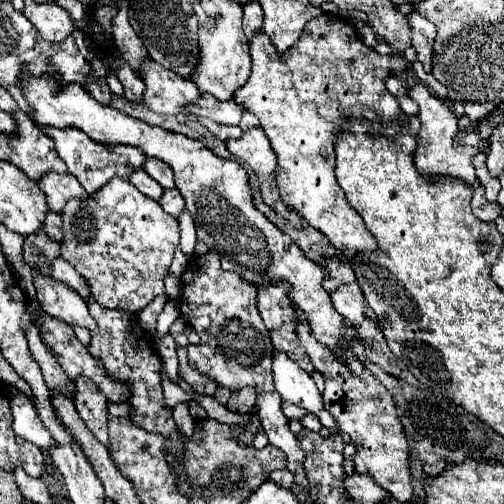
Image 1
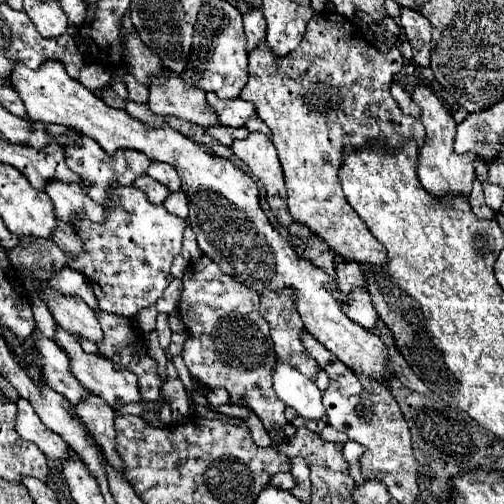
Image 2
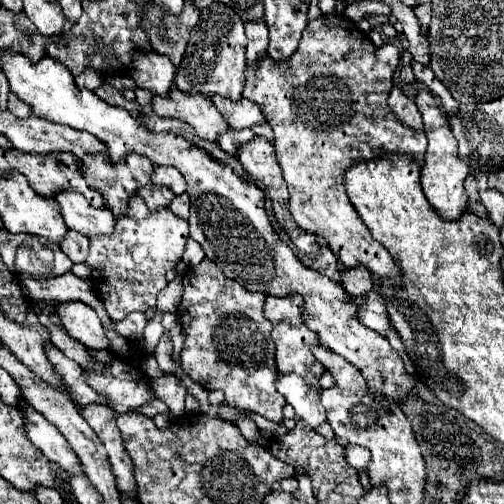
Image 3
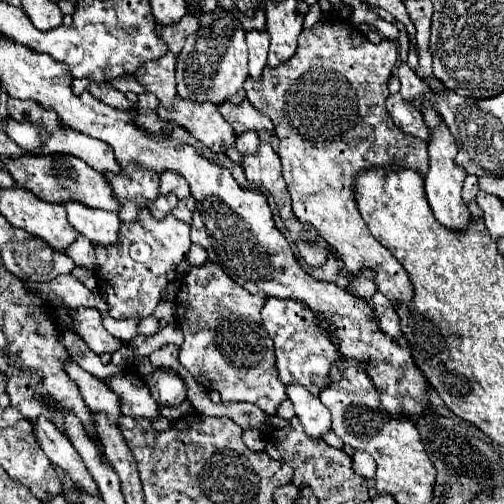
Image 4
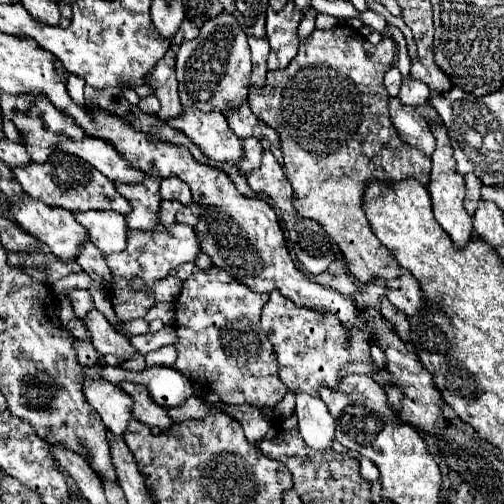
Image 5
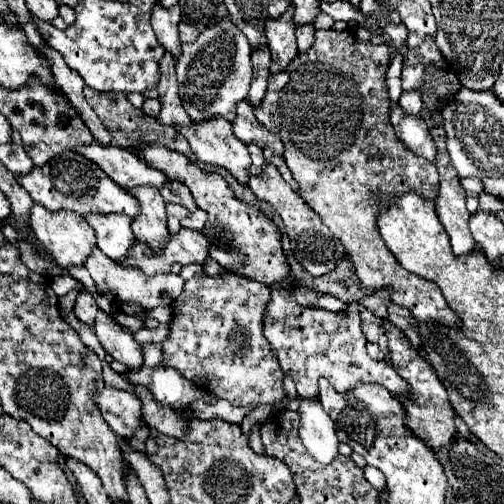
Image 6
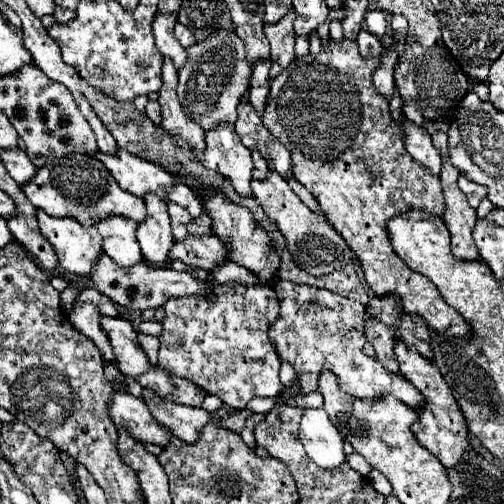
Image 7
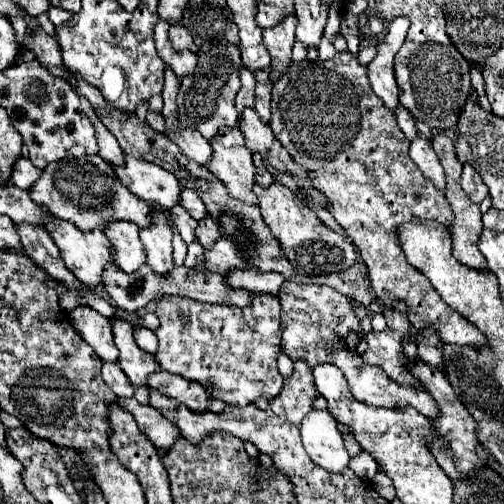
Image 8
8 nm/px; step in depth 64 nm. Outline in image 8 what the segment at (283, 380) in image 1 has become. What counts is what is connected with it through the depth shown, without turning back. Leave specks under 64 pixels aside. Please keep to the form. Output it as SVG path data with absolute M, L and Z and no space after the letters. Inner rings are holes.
M310 412L302 420L300 434L312 462L332 474L342 474L348 468L350 454L344 448L342 434L336 428L336 420L328 412Z

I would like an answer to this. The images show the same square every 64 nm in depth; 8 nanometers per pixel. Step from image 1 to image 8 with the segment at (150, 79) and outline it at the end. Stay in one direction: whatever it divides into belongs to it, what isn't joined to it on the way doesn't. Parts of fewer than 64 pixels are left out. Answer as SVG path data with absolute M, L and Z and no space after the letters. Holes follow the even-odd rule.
M226 128L224 132L218 132L210 144L214 158L212 164L208 164L208 170L226 186L232 198L256 206L258 200L252 190L256 166L244 144L240 128Z

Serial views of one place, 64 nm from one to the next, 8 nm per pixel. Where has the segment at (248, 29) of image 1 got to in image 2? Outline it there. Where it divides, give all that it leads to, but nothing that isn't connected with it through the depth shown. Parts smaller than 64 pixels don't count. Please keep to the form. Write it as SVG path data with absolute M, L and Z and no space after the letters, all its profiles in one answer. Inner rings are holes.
M262 10L256 12L248 12L248 16L244 16L244 32L248 38L248 54L258 46L266 42L266 20L262 16Z

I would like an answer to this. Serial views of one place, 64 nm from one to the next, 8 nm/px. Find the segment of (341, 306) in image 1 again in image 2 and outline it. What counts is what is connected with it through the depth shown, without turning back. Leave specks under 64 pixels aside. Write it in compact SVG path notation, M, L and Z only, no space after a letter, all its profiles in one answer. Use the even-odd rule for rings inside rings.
M366 288L354 290L350 302L344 306L344 312L346 312L346 316L350 316L350 320L358 322L360 326L364 326L368 330L374 330L380 316L374 308L374 302L368 296L370 296L370 292Z

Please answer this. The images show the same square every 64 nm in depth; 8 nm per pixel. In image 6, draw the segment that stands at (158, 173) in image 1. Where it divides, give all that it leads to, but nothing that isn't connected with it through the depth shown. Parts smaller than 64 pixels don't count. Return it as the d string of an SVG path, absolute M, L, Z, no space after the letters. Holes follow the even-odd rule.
M170 180L170 182L160 190L160 194L162 194L162 198L164 198L166 202L182 204L182 206L186 206L190 212L196 212L196 210L198 210L198 206L196 206L196 202L194 202L194 198L192 198L192 192L190 192L188 186L184 186L180 180Z

